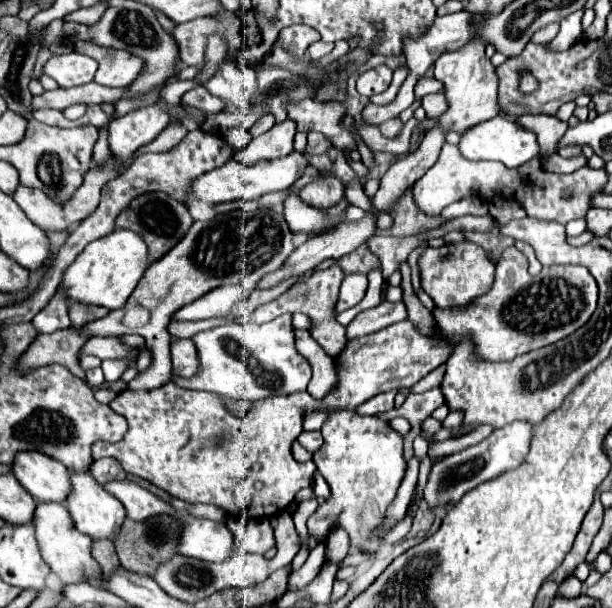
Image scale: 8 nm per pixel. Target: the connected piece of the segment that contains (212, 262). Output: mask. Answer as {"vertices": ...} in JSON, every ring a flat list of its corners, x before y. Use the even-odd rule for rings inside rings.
{"vertices":[[258,208,256,212,246,212,240,216,230,214,230,216,216,216,208,222,194,222,188,234,168,254,164,254,160,260,148,266,144,278,138,282,136,290,132,292,132,298,128,298,122,310,112,310,108,312,108,316,96,322,90,322,80,330,84,330,90,336,118,336,118,332,142,334,146,338,146,346,152,350,152,364,144,372,140,372,128,384,128,388,154,390,156,386,166,384,172,372,170,368,172,340,166,330,172,314,218,286,240,284,246,292,250,292,252,288,256,288,260,278,280,270,294,250,296,250,296,244,292,240,292,232,284,216,276,212,274,208],[136,304,150,312,150,320,144,328,130,330,122,324,122,318]]}

